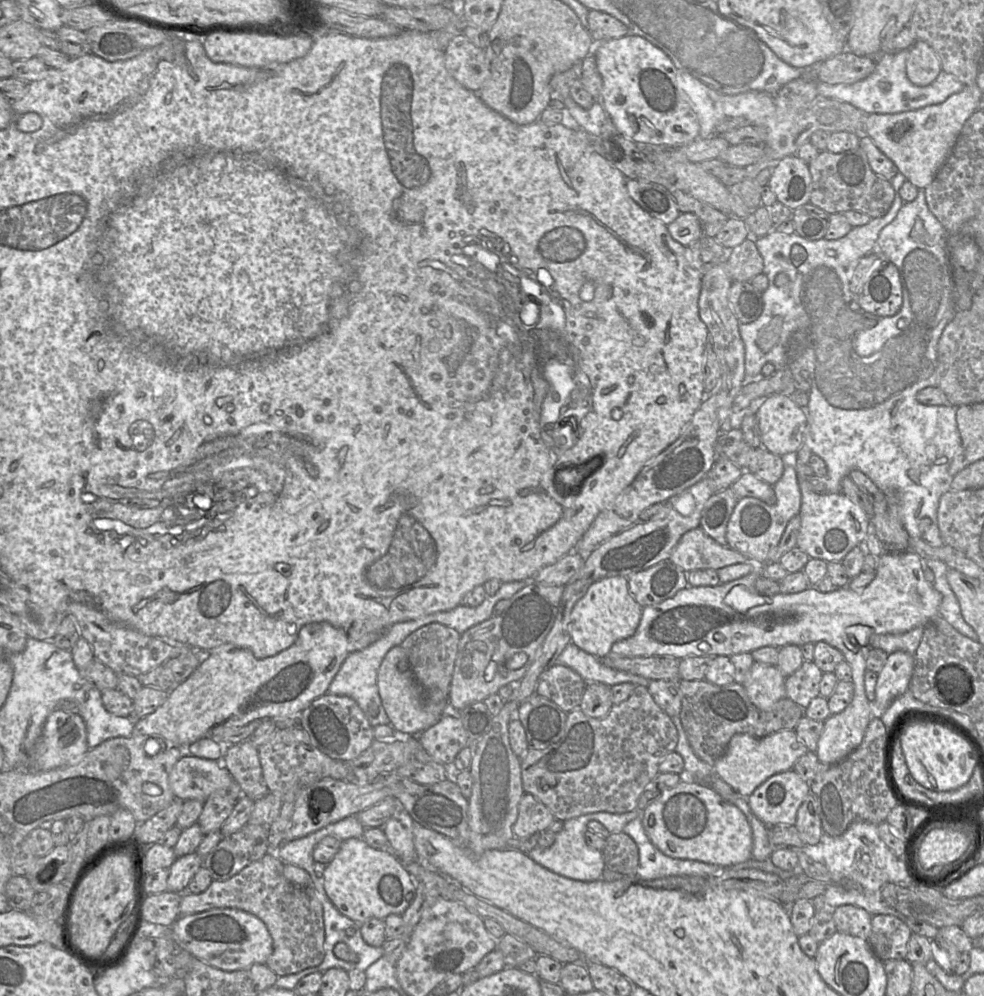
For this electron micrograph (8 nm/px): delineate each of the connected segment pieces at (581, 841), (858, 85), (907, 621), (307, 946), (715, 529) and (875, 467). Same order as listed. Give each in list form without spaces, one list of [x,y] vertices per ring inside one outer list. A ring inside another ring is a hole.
[[[636,808],[633,811],[616,814],[609,812],[596,812],[578,816],[564,821],[563,829],[556,834],[555,841],[549,848],[536,846],[527,855],[542,867],[563,877],[590,882],[602,878],[605,869],[602,852],[593,849],[585,842],[585,832],[588,831],[589,821],[598,821],[611,833],[616,834],[623,831],[624,827],[633,819],[641,815],[641,811]]]
[[[908,49],[895,54],[878,53],[875,69],[867,78],[852,84],[831,85],[817,81],[818,95],[849,103],[865,114],[895,114],[943,103],[949,96],[965,88],[954,75],[943,70],[930,85],[925,87],[913,85],[906,75],[908,56]]]
[[[910,550],[900,553],[884,552],[878,558],[874,580],[862,590],[852,590],[844,586],[835,591],[820,592],[815,586],[810,586],[798,593],[765,596],[756,590],[755,581],[762,576],[763,566],[767,563],[750,559],[748,563],[754,565],[754,571],[741,578],[716,586],[688,585],[669,599],[643,607],[636,632],[629,638],[615,642],[610,654],[626,657],[668,656],[680,660],[685,657],[730,657],[739,653],[751,653],[765,646],[781,648],[789,644],[802,646],[806,643],[826,642],[842,652],[844,660],[851,666],[851,681],[854,685],[854,696],[850,704],[824,721],[815,751],[820,762],[839,763],[861,744],[866,728],[876,713],[874,705],[866,697],[864,688],[866,657],[871,648],[871,638],[878,634],[906,632],[918,626],[925,626],[939,616],[942,596],[933,584],[926,580],[922,559]]]
[[[270,851],[228,880],[212,880],[209,887],[200,894],[183,893],[180,916],[212,908],[235,908],[248,912],[261,919],[269,930],[273,939],[273,952],[265,964],[278,977],[318,966],[325,957],[322,904],[316,896],[313,882],[307,887],[296,886],[284,877],[283,868],[284,862],[276,851]]]
[[[729,487],[715,492],[704,505],[700,527],[720,545],[727,545],[727,524],[739,499]]]
[[[898,171],[898,173],[890,180],[895,196],[889,211],[882,217],[871,219],[870,222],[863,226],[853,227],[848,234],[840,239],[826,240],[823,238],[816,241],[809,241],[795,232],[786,234],[778,232],[775,229],[767,235],[755,238],[756,247],[763,258],[763,273],[768,278],[768,287],[762,292],[763,310],[761,315],[751,323],[740,323],[739,333],[745,348],[745,374],[747,378],[763,378],[761,375],[761,369],[768,362],[772,363],[776,370],[789,368],[793,377],[800,376],[798,375],[799,369],[806,369],[809,372],[809,402],[807,407],[803,408],[805,409],[807,415],[804,442],[808,445],[812,453],[821,457],[826,464],[827,487],[825,492],[841,492],[842,479],[845,476],[849,476],[849,472],[851,470],[858,469],[867,475],[882,492],[896,492],[898,497],[899,516],[910,538],[921,538],[932,547],[942,547],[944,542],[941,539],[937,523],[939,499],[943,493],[950,489],[952,477],[948,473],[948,468],[961,445],[961,437],[956,422],[956,406],[950,404],[926,405],[920,403],[916,399],[916,394],[924,387],[937,386],[936,361],[938,340],[946,325],[955,317],[951,267],[948,261],[947,240],[949,233],[929,210],[924,190],[919,189],[917,197],[912,202],[904,203],[904,201],[902,201],[898,192],[905,181],[906,177]],[[794,244],[801,245],[807,252],[806,260],[799,266],[795,266],[791,262],[791,247]],[[874,251],[879,252],[897,267],[901,279],[902,306],[895,315],[890,317],[878,317],[865,312],[858,304],[857,296],[849,289],[849,283],[858,262],[861,258]],[[781,272],[787,274],[789,277],[789,284],[785,287],[777,287],[774,283],[775,276]],[[775,316],[780,316],[783,319],[781,334],[778,342],[768,352],[763,352],[757,345],[758,333],[760,329],[766,326]],[[797,329],[808,331],[809,345],[806,347],[801,356],[799,356],[796,360],[789,362],[786,355],[786,344],[790,334]],[[924,517],[931,519],[931,525],[925,531],[921,531],[919,528],[919,520]]]

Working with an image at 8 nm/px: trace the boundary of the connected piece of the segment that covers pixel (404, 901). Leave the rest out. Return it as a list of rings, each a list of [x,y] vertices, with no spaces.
[[[363,839],[342,841],[337,854],[326,864],[324,889],[338,911],[363,924],[371,918],[384,920],[390,914],[402,915],[416,894],[416,882],[391,850],[377,850]]]

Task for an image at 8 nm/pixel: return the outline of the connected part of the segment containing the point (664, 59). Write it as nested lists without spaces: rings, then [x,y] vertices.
[[[638,35],[597,43],[593,52],[602,77],[600,103],[616,128],[639,146],[680,147],[699,138],[700,125],[692,104],[678,85],[677,68],[660,48]]]

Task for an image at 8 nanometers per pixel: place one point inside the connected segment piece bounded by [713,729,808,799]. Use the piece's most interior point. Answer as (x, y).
(748, 761)

